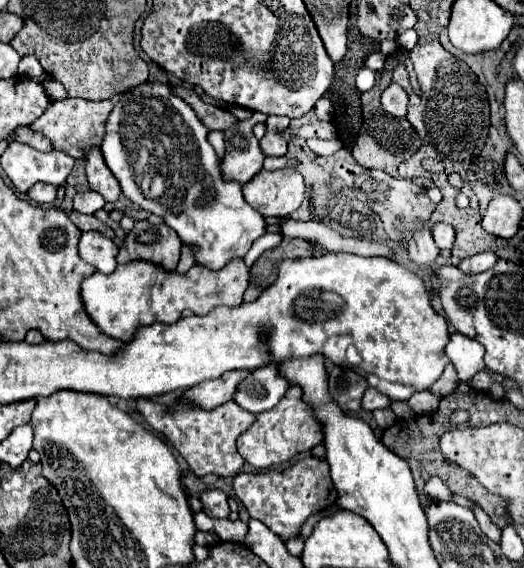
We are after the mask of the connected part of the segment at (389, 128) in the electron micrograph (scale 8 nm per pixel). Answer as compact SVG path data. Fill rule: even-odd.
M391 56L385 64L385 68L381 72L375 74L375 86L369 92L361 94L361 108L363 108L363 126L359 132L359 138L353 146L353 158L365 166L365 168L375 168L375 170L383 170L387 174L391 174L393 178L399 178L397 174L397 166L411 158L419 148L421 148L421 138L417 136L417 132L413 130L413 126L405 120L405 118L393 118L387 112L383 112L381 104L379 104L379 96L381 92L391 84L391 72L393 66L399 62L397 56Z

